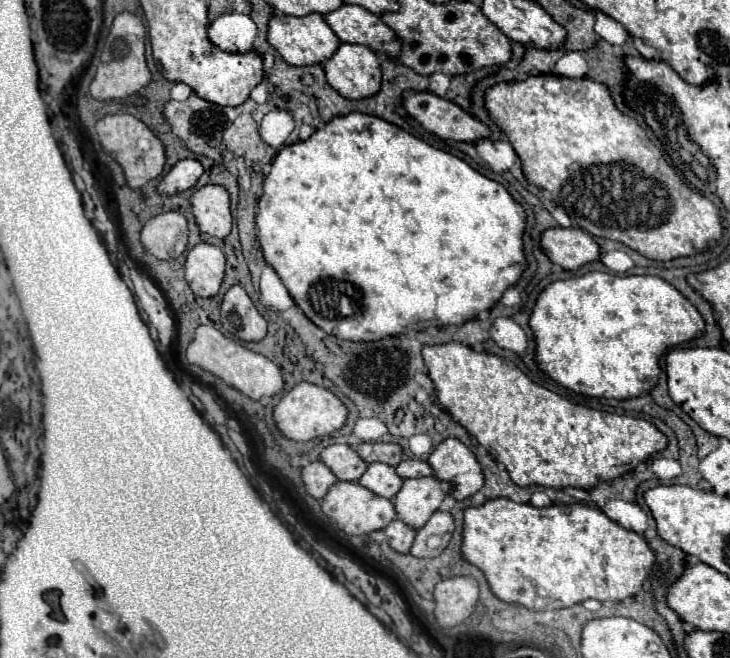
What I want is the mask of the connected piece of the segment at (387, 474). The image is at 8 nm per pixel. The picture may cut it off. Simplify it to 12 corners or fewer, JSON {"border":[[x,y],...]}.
{"border":[[368,464],[358,484],[394,498],[402,478],[388,464]]}

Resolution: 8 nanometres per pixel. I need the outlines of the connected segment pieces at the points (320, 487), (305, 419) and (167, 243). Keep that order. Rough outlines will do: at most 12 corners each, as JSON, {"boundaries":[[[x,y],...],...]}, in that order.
{"boundaries":[[[316,460],[302,468],[308,494],[320,500],[336,482],[326,464]],[[300,382],[274,406],[284,438],[340,430],[348,412],[332,392]],[[162,212],[140,232],[158,260],[178,258],[188,244],[182,212]]]}

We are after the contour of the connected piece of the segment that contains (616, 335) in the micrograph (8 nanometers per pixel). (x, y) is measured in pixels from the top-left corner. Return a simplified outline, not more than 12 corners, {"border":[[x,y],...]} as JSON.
{"border":[[658,276],[550,282],[536,364],[578,394],[650,392],[704,334]]}

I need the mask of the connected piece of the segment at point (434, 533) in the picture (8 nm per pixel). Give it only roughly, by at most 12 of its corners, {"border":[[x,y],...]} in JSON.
{"border":[[434,512],[416,530],[410,554],[444,552],[454,532],[448,512]]}

